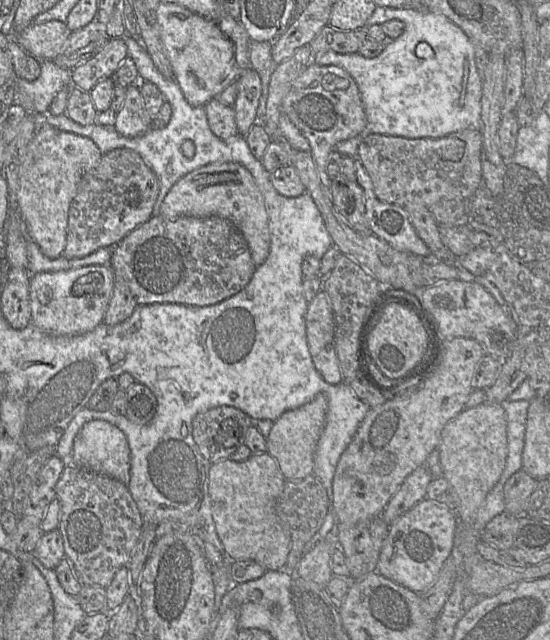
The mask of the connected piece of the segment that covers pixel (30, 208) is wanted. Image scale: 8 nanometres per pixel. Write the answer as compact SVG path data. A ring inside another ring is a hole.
M44 124L29 142L19 170L18 213L27 226L29 236L46 257L56 259L62 256L66 246L71 201L77 194L82 177L98 165L102 155L91 139L61 131L49 124Z

